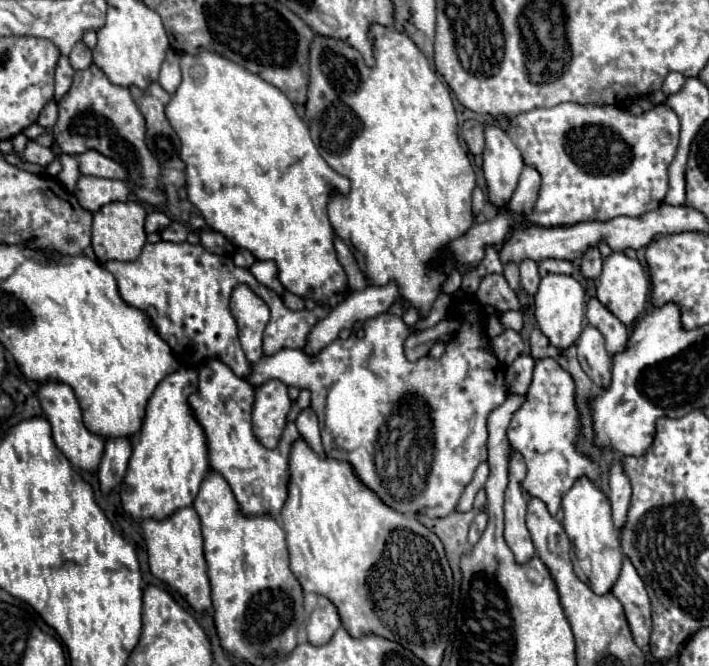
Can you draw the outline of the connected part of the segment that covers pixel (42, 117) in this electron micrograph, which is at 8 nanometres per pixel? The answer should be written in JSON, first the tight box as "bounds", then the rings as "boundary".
{"bounds":[37,100,59,130],"boundary":[[[49,100],[49,102],[47,102],[47,106],[41,110],[37,124],[39,124],[39,126],[43,126],[45,130],[47,130],[47,128],[51,130],[51,128],[55,126],[55,122],[57,122],[57,116],[59,116],[57,100]]]}

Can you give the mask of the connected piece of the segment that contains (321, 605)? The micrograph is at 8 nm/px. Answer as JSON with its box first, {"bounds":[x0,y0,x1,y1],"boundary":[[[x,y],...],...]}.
{"bounds":[307,596,341,646],"boundary":[[[319,596],[315,610],[311,612],[307,624],[307,640],[313,646],[321,646],[325,644],[333,632],[341,626],[341,620],[337,616],[337,610],[333,608],[333,604],[329,604],[329,600],[325,596]]]}

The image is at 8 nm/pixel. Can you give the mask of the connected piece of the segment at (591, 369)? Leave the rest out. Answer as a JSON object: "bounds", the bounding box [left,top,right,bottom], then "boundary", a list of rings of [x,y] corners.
{"bounds":[577,326,611,388],"boundary":[[[585,326],[577,340],[577,358],[585,374],[599,386],[607,388],[611,384],[611,358],[605,350],[605,338],[593,326]]]}

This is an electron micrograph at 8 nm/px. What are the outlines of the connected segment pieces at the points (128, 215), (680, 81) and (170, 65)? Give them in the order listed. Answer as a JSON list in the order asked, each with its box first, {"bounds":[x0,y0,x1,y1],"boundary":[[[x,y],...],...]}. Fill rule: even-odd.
[{"bounds":[93,202,145,264],"boundary":[[[113,202],[93,214],[93,252],[101,264],[109,260],[135,260],[145,244],[145,210],[137,202]]]},{"bounds":[663,72,685,96],"boundary":[[[669,72],[669,76],[663,82],[663,92],[667,96],[675,94],[675,92],[679,92],[683,88],[683,84],[685,84],[685,76],[681,76],[679,72]]]},{"bounds":[159,50,181,94],"boundary":[[[169,50],[167,52],[167,58],[161,66],[161,74],[159,74],[159,84],[169,92],[173,94],[179,84],[181,84],[181,70],[179,70],[179,54],[175,50]]]}]

